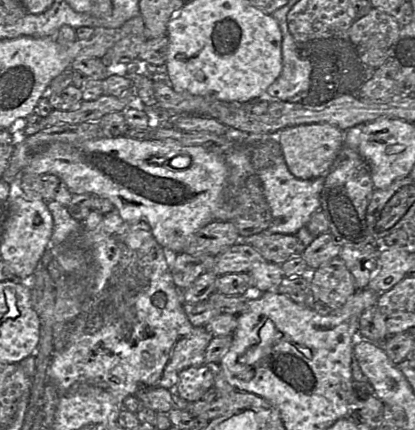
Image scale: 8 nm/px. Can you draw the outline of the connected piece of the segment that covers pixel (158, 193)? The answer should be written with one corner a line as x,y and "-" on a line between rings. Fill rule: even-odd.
123,135
79,143
54,142
36,153
22,173
55,175
65,183
72,195
95,194
110,200
124,221
147,223
158,244
170,255
177,255
183,253
191,236
215,220
215,212
228,177
228,167
225,156
208,151
199,145
184,145
174,139
138,140
-
177,156
188,156
189,166
183,169
171,167
169,162
-
152,157
162,158
164,163
152,163
150,162

